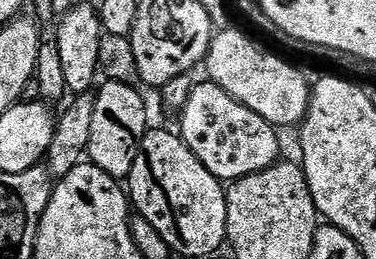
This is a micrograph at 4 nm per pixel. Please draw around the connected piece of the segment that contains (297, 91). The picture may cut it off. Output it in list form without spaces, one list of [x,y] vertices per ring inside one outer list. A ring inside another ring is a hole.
[[[238,27],[220,29],[211,38],[211,46],[205,58],[206,76],[221,87],[233,99],[237,99],[249,111],[257,111],[261,119],[270,125],[298,126],[307,117],[311,102],[312,86],[307,85],[303,73],[294,69],[287,61],[282,61],[275,53],[266,53],[251,37],[246,37]]]

